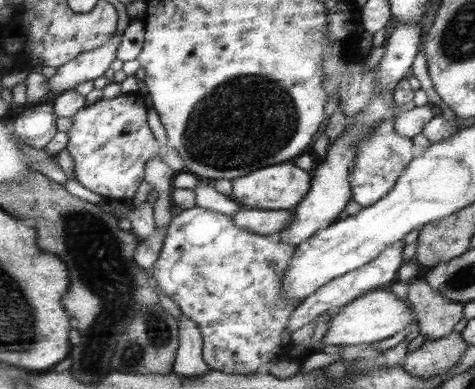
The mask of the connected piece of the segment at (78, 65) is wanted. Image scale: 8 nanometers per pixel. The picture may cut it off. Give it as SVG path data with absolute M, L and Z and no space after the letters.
M118 34L107 40L100 48L93 50L92 52L86 52L81 54L76 60L70 61L68 64L61 66L58 72L48 79L49 83L49 93L46 95L45 99L51 98L52 94L63 95L66 91L74 90L78 88L81 84L88 82L90 80L98 80L104 76L106 70L110 70L110 64L115 59L117 44L121 41Z

